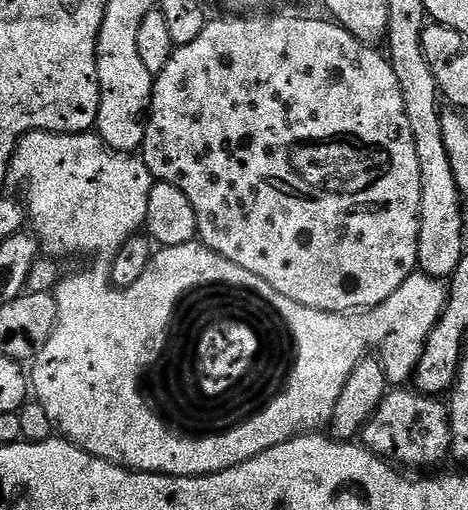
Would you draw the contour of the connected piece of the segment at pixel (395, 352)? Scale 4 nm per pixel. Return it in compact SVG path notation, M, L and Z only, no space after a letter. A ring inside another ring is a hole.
M201 242L162 248L155 251L150 260L148 270L137 282L127 288L116 288L110 283L109 275L102 272L78 272L75 276L62 278L52 295L56 302L58 318L44 350L34 357L28 372L28 380L32 385L32 396L37 404L44 406L48 418L52 418L59 437L65 438L76 447L82 448L109 464L117 464L119 468L129 468L132 472L155 472L161 476L211 476L214 472L223 472L235 468L237 464L256 458L264 450L272 450L272 446L280 446L295 436L317 433L329 425L332 410L336 410L336 398L340 398L340 390L344 390L344 382L348 382L348 374L356 370L360 361L367 359L370 344L382 347L380 359L386 371L386 382L390 386L402 386L413 377L416 366L424 354L424 346L428 342L428 334L441 318L446 308L448 288L441 280L433 280L430 276L415 270L408 279L380 306L357 312L325 312L312 310L312 306L300 306L300 302L292 302L292 298L284 298L264 278L256 278L256 274L248 274L244 266L236 266L236 262L228 262L220 254L216 254Z

